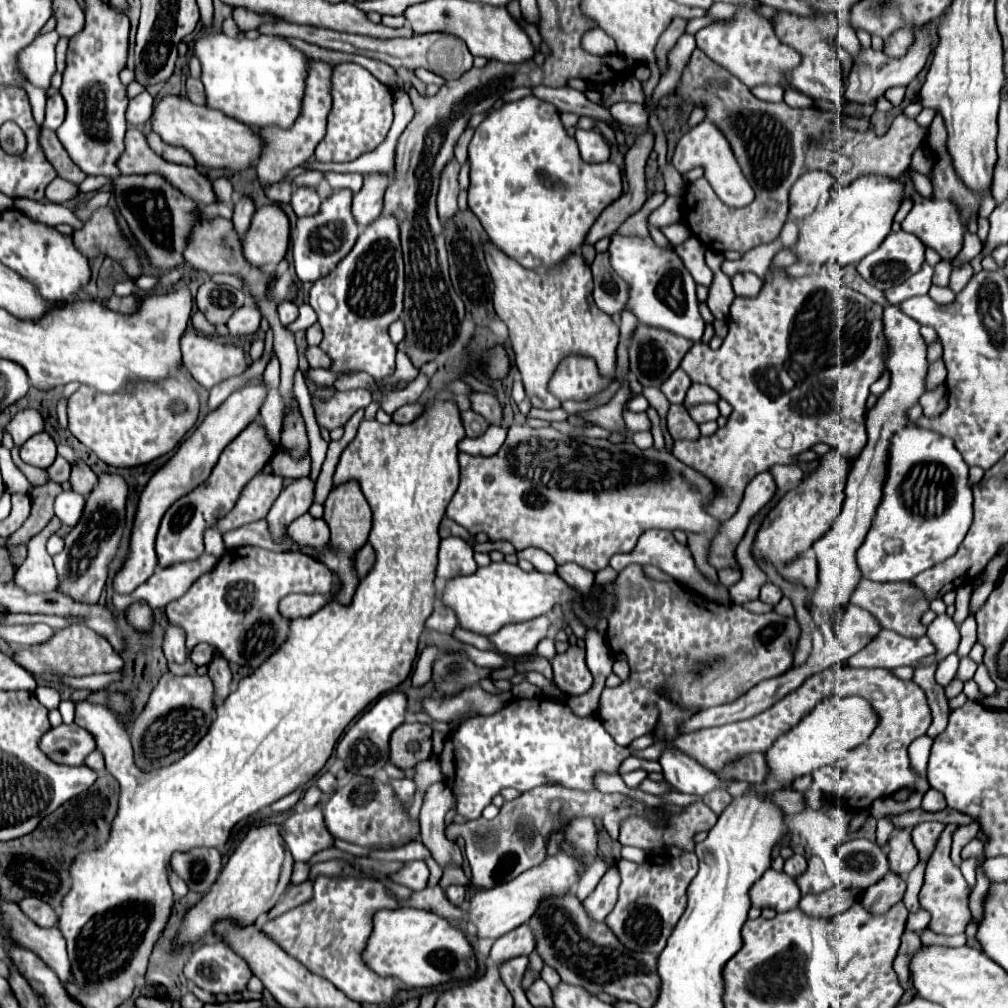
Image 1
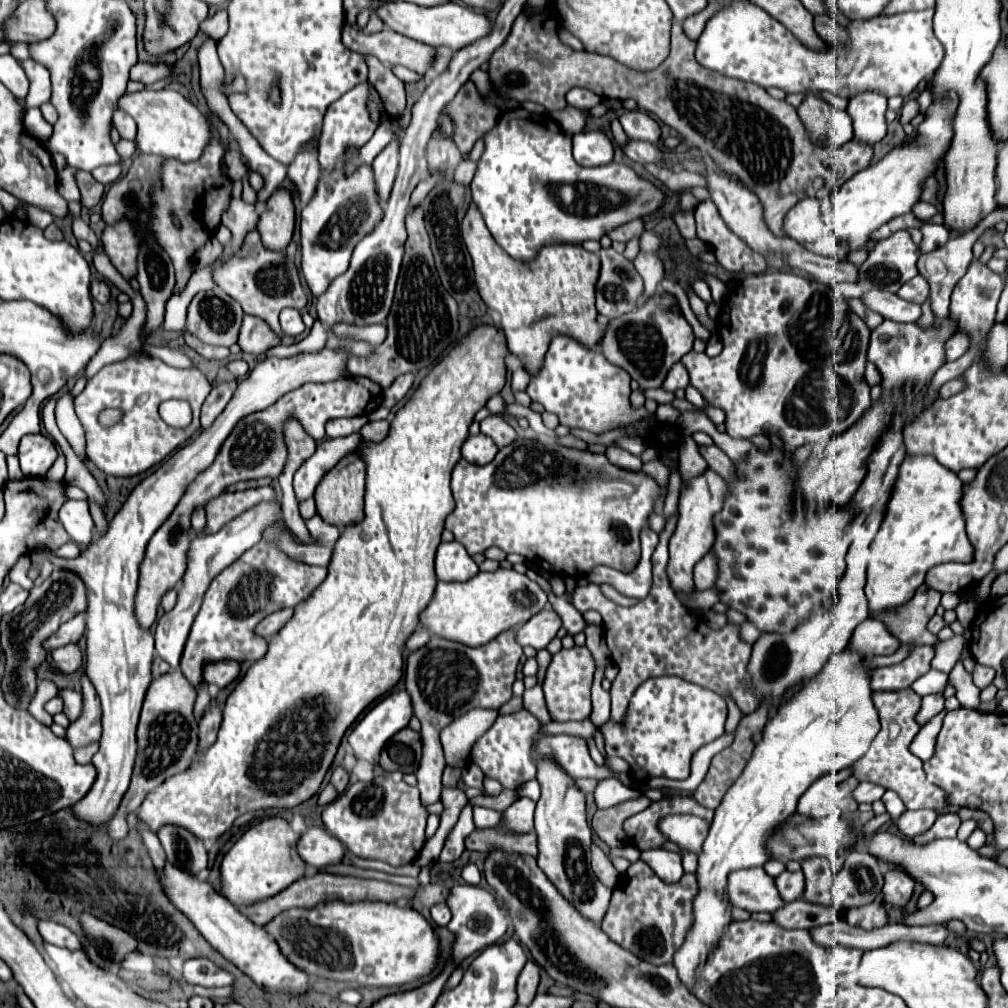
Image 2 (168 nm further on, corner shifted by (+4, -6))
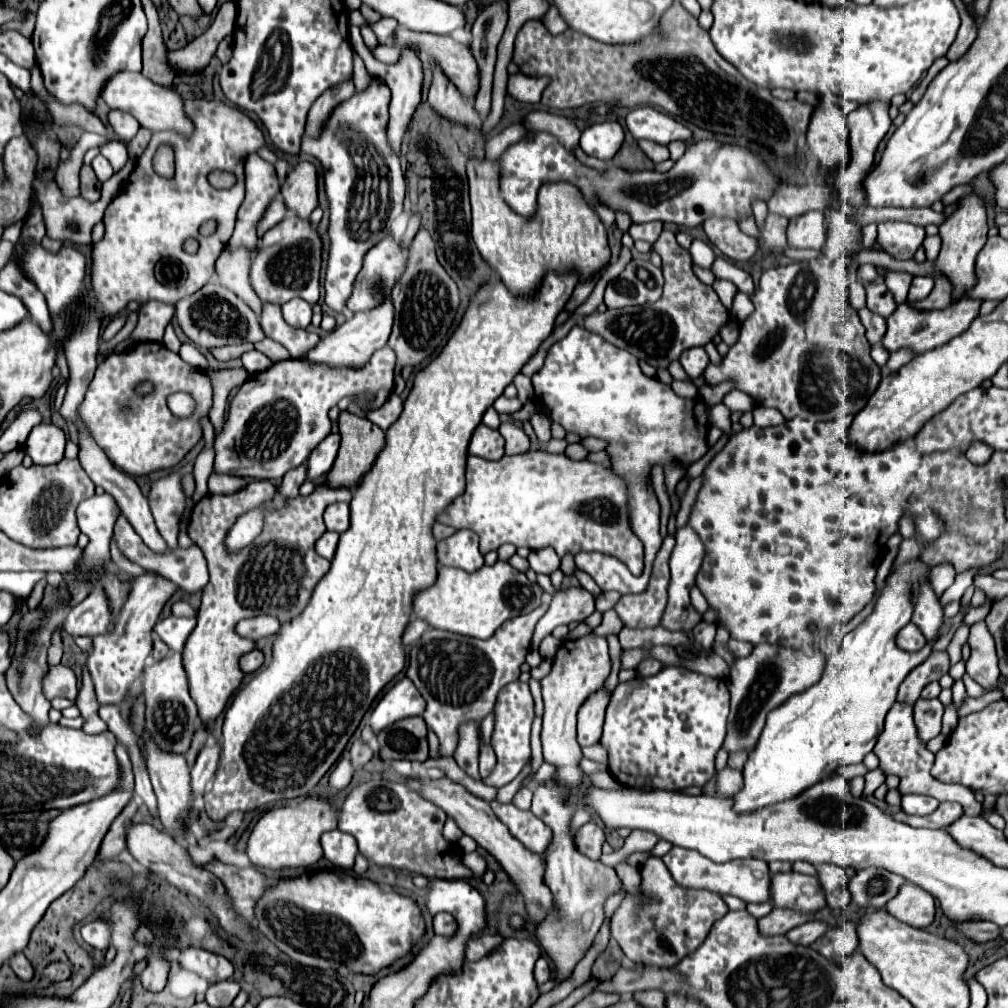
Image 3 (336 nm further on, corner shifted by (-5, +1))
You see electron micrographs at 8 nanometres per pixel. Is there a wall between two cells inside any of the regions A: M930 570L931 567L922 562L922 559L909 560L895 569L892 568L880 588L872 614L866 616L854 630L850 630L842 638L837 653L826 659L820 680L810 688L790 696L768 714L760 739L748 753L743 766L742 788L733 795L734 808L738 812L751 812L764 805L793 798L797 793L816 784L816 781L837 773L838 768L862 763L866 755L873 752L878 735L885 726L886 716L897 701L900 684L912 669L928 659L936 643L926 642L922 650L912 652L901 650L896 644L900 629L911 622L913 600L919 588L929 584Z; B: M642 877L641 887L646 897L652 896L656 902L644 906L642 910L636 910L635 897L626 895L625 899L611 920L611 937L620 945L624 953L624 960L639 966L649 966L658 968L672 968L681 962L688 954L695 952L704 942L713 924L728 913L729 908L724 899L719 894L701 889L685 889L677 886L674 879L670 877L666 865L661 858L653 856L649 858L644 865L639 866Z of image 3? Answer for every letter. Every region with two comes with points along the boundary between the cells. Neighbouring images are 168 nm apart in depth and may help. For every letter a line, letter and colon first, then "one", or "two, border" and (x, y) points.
A: one
B: one

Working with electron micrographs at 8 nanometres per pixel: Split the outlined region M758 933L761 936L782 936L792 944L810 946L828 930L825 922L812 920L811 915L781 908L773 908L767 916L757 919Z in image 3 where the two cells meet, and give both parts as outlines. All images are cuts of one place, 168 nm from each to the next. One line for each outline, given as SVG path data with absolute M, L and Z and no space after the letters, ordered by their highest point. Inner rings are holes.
M773 908L767 916L757 919L757 928L761 936L782 936L795 926L811 920L811 915L801 915L793 910Z
M811 920L789 930L786 934L786 939L792 942L792 944L810 946L828 930L829 926L825 922Z

